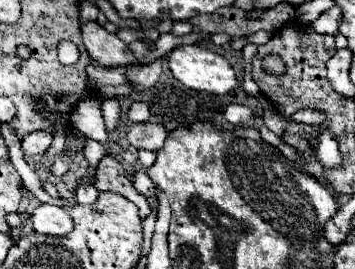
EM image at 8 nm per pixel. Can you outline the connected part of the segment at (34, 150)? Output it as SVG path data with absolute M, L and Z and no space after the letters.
M38 131L22 141L22 153L28 157L42 155L50 147L50 143L52 143L52 135L46 131Z

